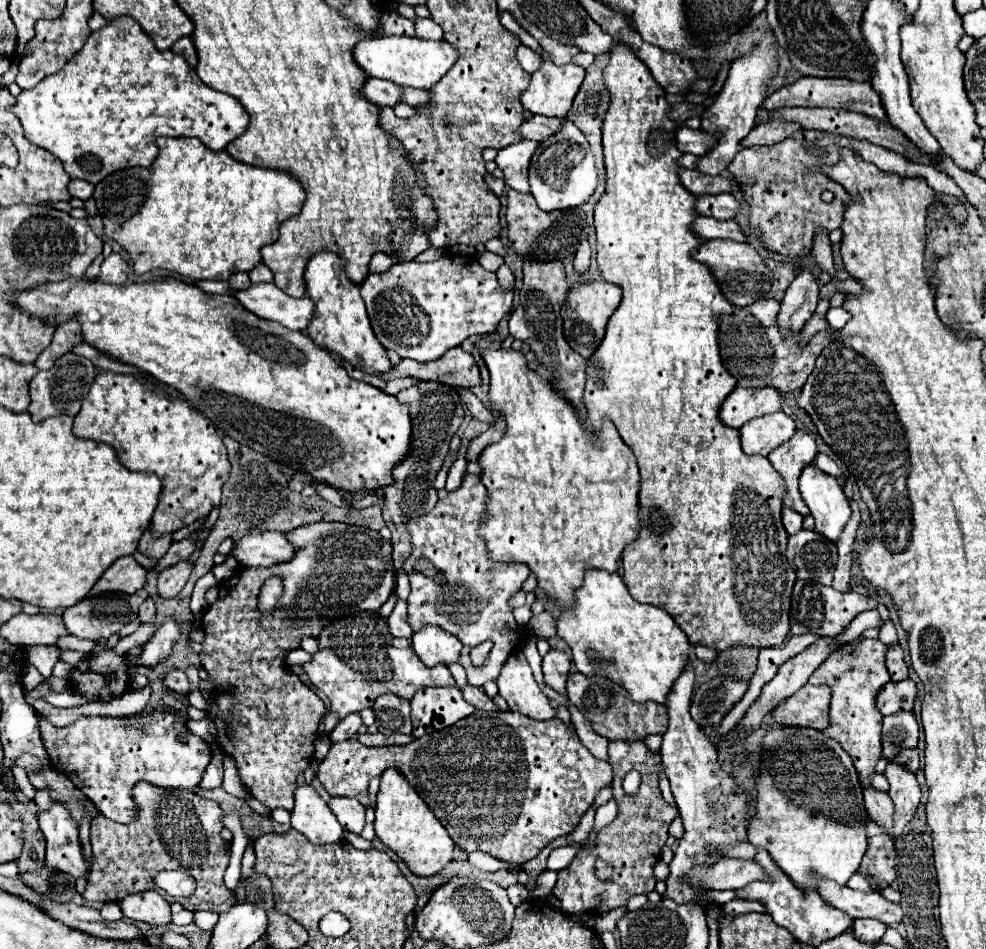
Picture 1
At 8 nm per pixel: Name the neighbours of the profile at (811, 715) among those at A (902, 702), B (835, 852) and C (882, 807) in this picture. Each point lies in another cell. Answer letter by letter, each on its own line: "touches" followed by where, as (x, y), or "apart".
A: apart
B: touches (803, 726)
C: apart

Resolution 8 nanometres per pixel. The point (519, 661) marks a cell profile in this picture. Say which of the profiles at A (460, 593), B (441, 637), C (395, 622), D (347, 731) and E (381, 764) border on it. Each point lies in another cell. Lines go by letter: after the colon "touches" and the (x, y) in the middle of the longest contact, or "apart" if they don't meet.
A: touches (505, 662)
B: apart
C: apart
D: apart
E: touches (531, 717)

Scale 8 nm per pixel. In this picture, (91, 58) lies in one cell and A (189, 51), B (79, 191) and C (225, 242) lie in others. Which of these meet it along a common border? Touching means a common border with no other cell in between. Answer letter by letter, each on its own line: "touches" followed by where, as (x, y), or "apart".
A: touches (183, 58)
B: touches (84, 179)
C: touches (157, 152)

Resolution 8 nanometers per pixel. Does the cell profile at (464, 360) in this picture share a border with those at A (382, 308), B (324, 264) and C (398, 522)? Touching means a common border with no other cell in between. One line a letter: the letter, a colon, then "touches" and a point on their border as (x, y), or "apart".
A: touches (432, 359)
B: touches (386, 371)
C: touches (438, 381)

